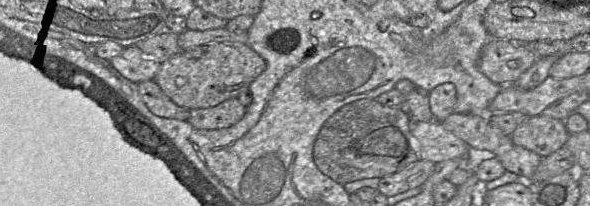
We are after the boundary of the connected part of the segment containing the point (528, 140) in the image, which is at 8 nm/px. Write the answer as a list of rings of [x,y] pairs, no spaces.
[[[549,116],[527,117],[511,135],[512,143],[546,157],[560,149],[568,140],[564,121]]]

